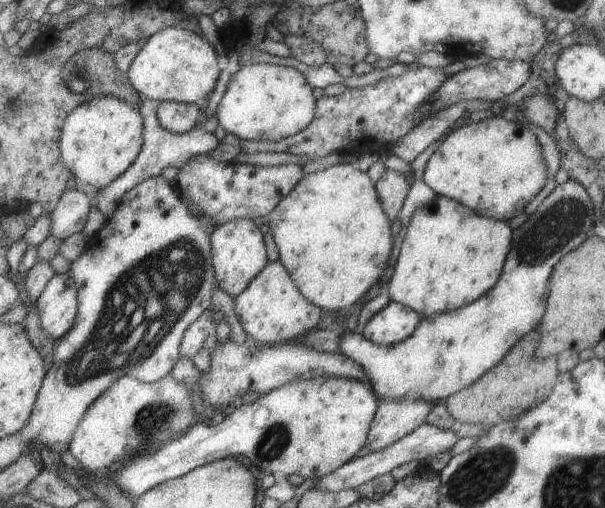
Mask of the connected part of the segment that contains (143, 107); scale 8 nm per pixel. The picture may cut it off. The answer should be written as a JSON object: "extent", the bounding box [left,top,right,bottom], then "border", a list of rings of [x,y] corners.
{"extent":[94,93,219,220],"border":[[[140,93],[137,94],[138,99],[140,99],[138,111],[140,117],[142,117],[142,147],[136,159],[126,168],[124,173],[121,173],[116,179],[108,183],[106,187],[102,187],[102,189],[96,192],[96,196],[94,197],[96,209],[102,213],[105,220],[114,213],[114,209],[116,209],[116,206],[120,203],[122,195],[124,195],[126,191],[130,191],[132,187],[136,187],[136,185],[144,181],[144,179],[158,176],[160,171],[169,165],[180,169],[192,155],[208,152],[219,145],[219,141],[214,137],[214,134],[208,133],[205,129],[202,129],[200,125],[181,134],[166,131],[166,129],[160,125],[156,117],[154,103],[152,103],[150,99],[146,99],[146,97],[142,97]]]}

